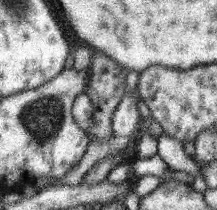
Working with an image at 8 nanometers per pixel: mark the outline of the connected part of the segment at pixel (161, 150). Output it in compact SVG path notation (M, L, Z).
M160 134L156 138L156 154L168 166L168 170L186 174L188 180L198 178L198 164L194 164L190 156L184 154L184 146L178 140L170 138L168 134L166 136Z

